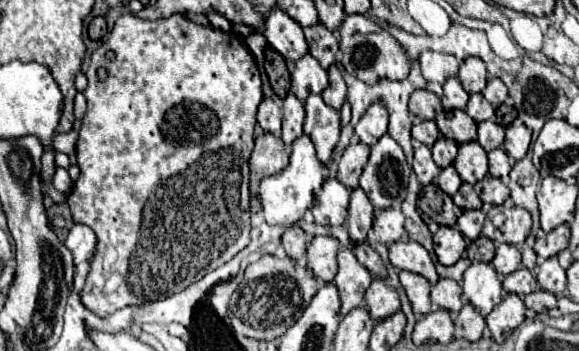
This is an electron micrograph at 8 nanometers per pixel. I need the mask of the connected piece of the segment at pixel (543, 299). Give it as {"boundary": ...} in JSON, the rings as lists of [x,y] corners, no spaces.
{"boundary":[[[537,290],[537,292],[527,294],[527,296],[523,298],[523,302],[525,302],[525,306],[527,306],[527,308],[535,310],[537,314],[543,314],[543,312],[547,312],[547,310],[555,308],[557,298],[555,298],[555,294],[547,292],[547,290]]]}

